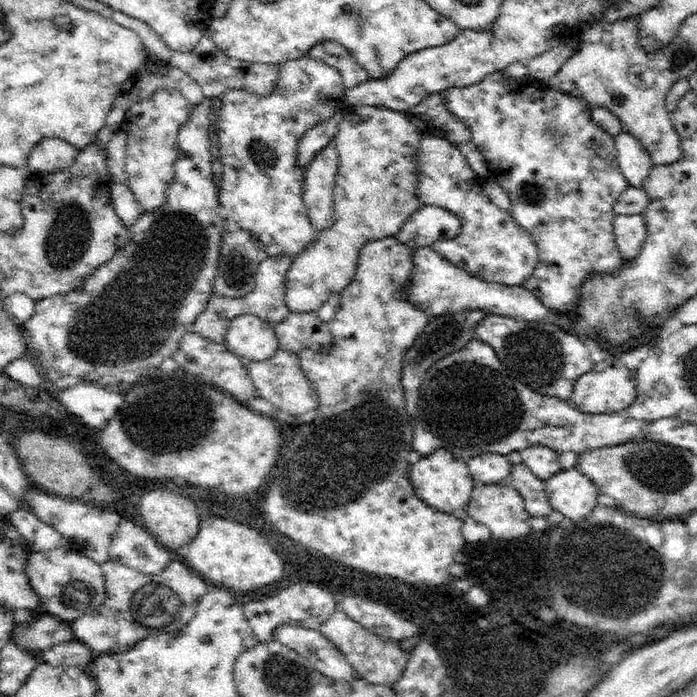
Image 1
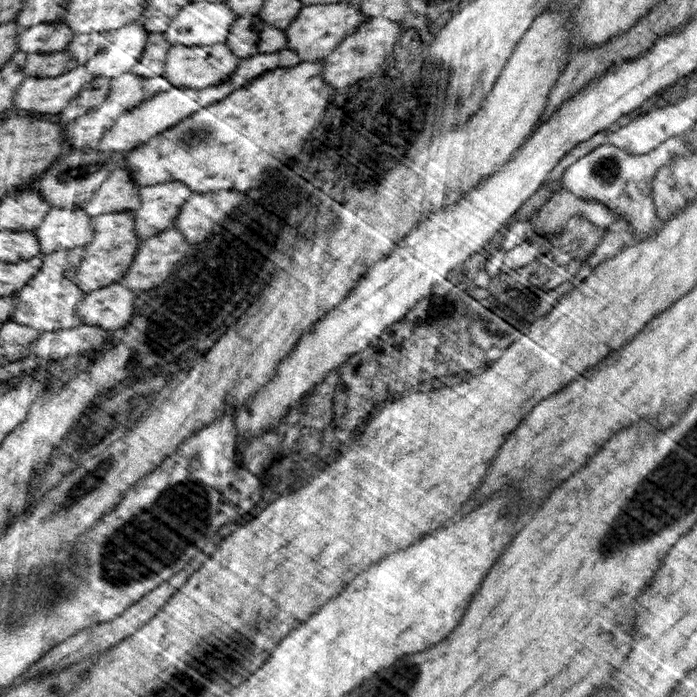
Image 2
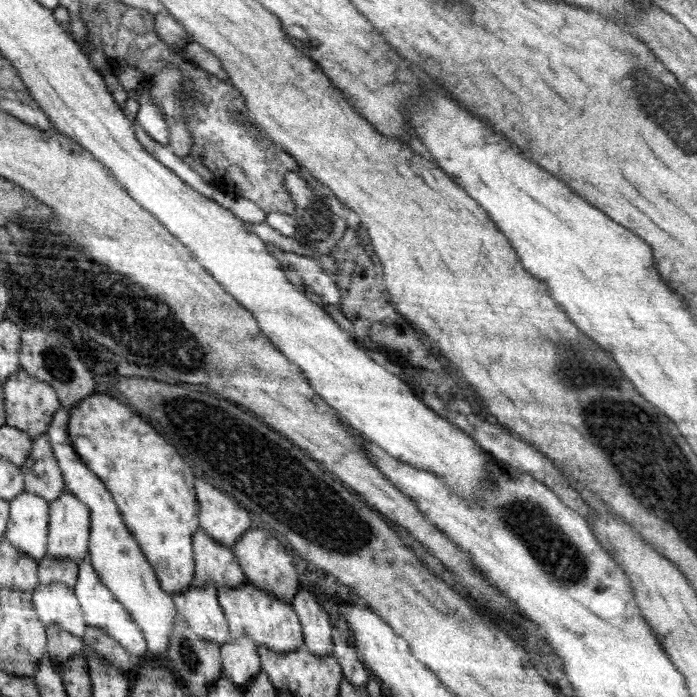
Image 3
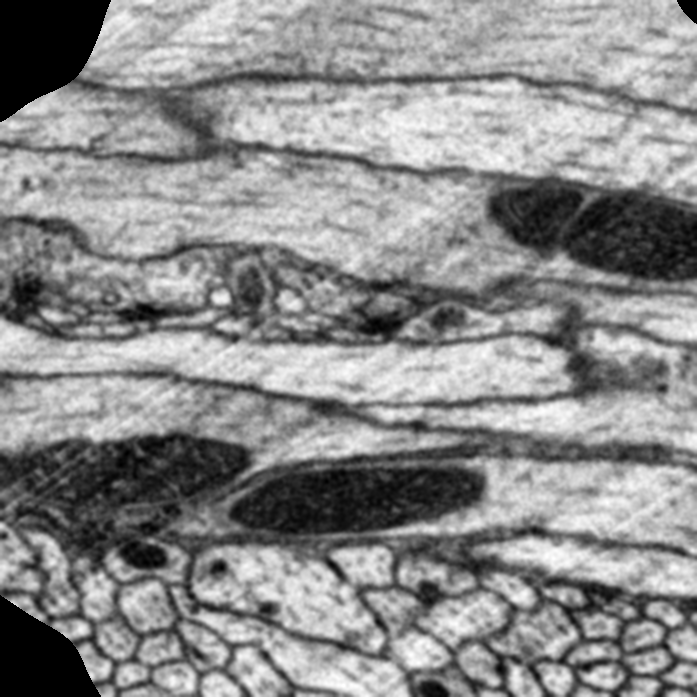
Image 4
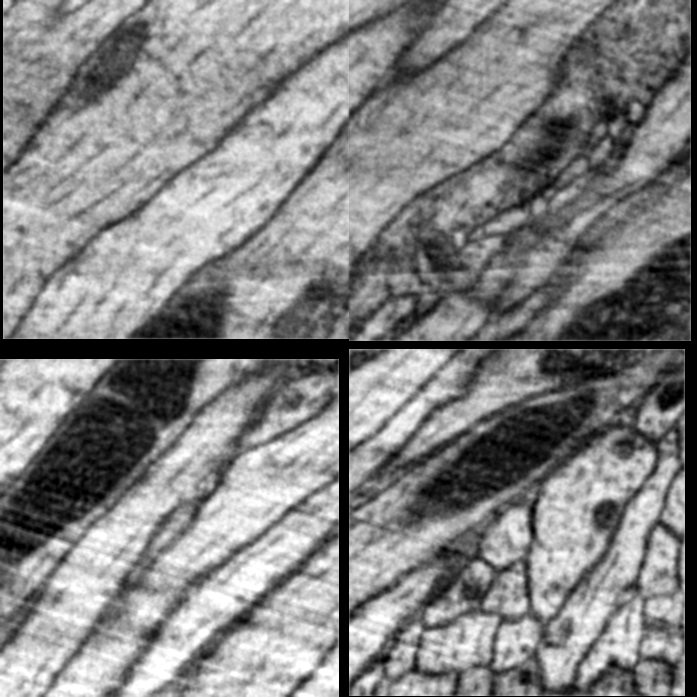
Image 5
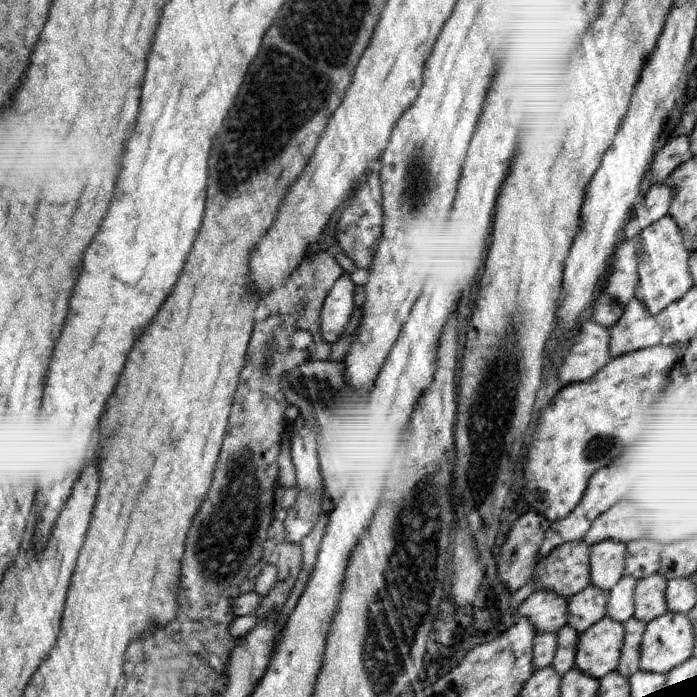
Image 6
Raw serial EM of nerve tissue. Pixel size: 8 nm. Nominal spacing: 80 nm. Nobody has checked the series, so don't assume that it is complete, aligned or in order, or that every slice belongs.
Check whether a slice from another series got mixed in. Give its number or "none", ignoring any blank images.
1

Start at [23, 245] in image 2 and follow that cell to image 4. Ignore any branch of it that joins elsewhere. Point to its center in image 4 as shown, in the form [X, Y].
[521, 682]

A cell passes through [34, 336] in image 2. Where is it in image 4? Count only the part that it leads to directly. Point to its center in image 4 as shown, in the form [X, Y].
[595, 622]

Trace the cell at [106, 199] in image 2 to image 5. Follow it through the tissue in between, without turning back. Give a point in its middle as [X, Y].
[514, 641]

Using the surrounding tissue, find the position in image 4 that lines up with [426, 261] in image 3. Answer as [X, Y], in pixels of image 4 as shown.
[350, 232]

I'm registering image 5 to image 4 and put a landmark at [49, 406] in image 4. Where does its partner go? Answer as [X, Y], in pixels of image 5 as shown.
[661, 205]

